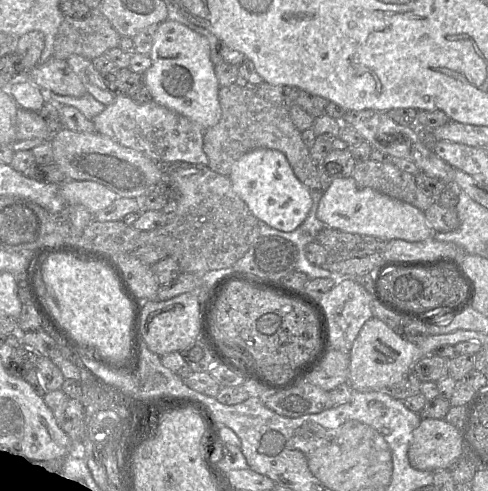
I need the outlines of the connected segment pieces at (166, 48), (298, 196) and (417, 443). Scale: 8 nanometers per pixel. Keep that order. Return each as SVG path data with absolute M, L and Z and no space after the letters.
M173 20L158 25L149 54L151 66L143 74L152 102L188 118L204 130L221 118L219 89L215 66L210 59L208 38Z
M259 148L244 154L233 164L228 177L234 192L251 213L274 229L294 231L304 222L312 207L310 189L297 178L280 151Z
M421 419L408 449L410 465L434 472L448 469L463 452L459 429L445 419Z

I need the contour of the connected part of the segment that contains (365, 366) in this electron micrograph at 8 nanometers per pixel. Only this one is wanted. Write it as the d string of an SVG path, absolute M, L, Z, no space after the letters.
M372 317L360 330L349 351L348 384L354 392L382 391L400 381L421 358L420 347L397 335Z

